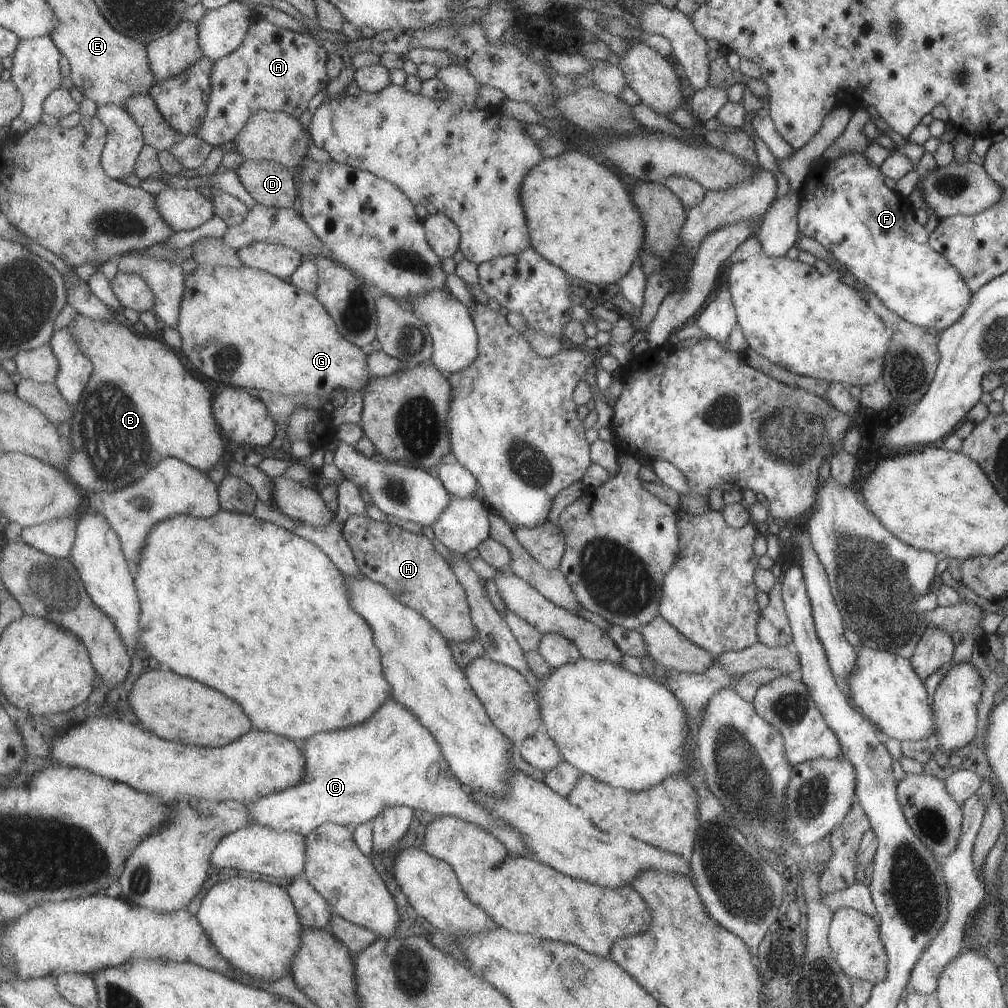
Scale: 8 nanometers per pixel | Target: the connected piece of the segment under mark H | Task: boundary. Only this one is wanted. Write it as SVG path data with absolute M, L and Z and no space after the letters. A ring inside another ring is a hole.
M367 514L349 516L341 528L362 574L387 586L399 602L421 612L448 641L465 642L477 638L479 629L473 622L467 592L447 559L435 550L427 536L409 532L387 521L374 520Z

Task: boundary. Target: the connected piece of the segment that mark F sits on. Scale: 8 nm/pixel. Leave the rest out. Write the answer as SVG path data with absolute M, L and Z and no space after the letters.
M847 152L843 156L839 156L836 161L831 162L826 159L820 159L811 165L805 178L803 179L802 186L797 192L799 201L799 210L796 214L796 224L798 226L798 234L803 234L819 242L823 248L826 248L830 254L839 262L857 281L862 282L867 289L869 289L881 302L887 310L895 312L899 318L903 318L905 322L914 324L923 328L932 328L938 332L943 331L947 326L951 326L955 320L959 320L959 316L965 312L969 300L971 300L971 293L967 290L967 286L963 284L961 276L955 272L955 268L943 258L940 254L937 254L928 245L927 230L923 225L919 225L915 221L914 209L912 208L909 200L900 195L896 190L889 189L885 185L884 176L881 174L879 167L875 164L871 164L863 153L857 154L857 152Z

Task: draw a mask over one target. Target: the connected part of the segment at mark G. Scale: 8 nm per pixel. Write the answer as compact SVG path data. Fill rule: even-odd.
M199 266L199 268L198 268L198 270L197 270L197 271L195 271L195 272L194 272L194 273L193 273L193 274L185 274L185 294L183 294L183 302L181 302L181 310L179 310L179 324L177 324L177 330L178 330L178 332L179 332L179 334L180 334L180 337L181 337L181 339L182 339L182 347L181 347L181 349L180 349L180 350L181 350L181 351L182 351L182 352L183 352L183 353L184 353L184 355L185 355L185 356L187 356L187 358L189 358L189 360L190 360L190 361L191 361L191 364L193 364L193 366L195 366L195 370L197 370L197 372L200 372L200 374L202 374L202 376L203 376L203 377L206 377L206 376L207 376L207 378L209 378L209 380L215 380L215 382L217 382L217 383L218 383L218 384L219 384L219 385L222 385L222 384L223 384L223 385L224 385L224 386L227 386L227 387L228 387L228 386L234 386L234 387L237 387L237 388L240 388L240 389L246 389L246 390L249 390L249 391L250 391L250 392L254 392L254 393L255 393L255 392L256 392L256 391L257 391L257 390L267 390L267 391L268 391L268 392L273 392L273 394L281 394L281 395L283 395L283 396L295 396L295 395L297 395L297 394L315 394L315 396L319 396L319 398L329 398L329 401L331 401L331 400L332 400L332 398L333 398L333 397L334 397L334 395L335 395L335 394L336 394L336 393L337 393L337 391L339 391L339 390L345 390L345 391L348 391L348 392L351 392L351 394L353 394L353 392L359 392L359 390L361 390L361 391L363 391L363 396L364 396L364 391L365 391L365 390L366 390L366 389L367 389L367 386L369 386L369 382L371 382L371 378L372 378L372 377L373 377L373 376L372 376L372 374L371 374L371 372L369 372L369 364L367 364L367 353L368 353L368 352L367 352L367 350L363 350L363 348L359 348L359 346L355 346L355 344L353 344L353 342L351 342L351 341L350 341L350 340L347 340L347 338L345 338L345 336L343 336L343 333L342 333L342 332L339 332L339 328L337 328L337 324L335 324L335 320L333 320L333 316L331 316L331 313L330 313L330 312L327 312L327 308L325 308L325 306L323 306L323 304L321 304L321 300L319 300L319 298L317 298L317 296L315 296L315 295L314 295L314 293L308 293L308 292L307 292L307 291L306 291L306 290L303 290L303 289L302 289L302 288L299 288L299 287L298 287L298 286L295 286L295 285L294 285L294 284L293 284L293 283L292 283L292 282L291 282L291 281L290 281L290 280L288 280L288 279L282 279L282 278L279 278L279 277L278 277L278 276L275 276L275 274L271 274L271 272L265 272L265 271L263 271L263 270L257 270L257 268L251 268L251 267L249 267L249 266L243 266L243 268L241 268L241 270L237 270L237 268L227 268L227 266Z

